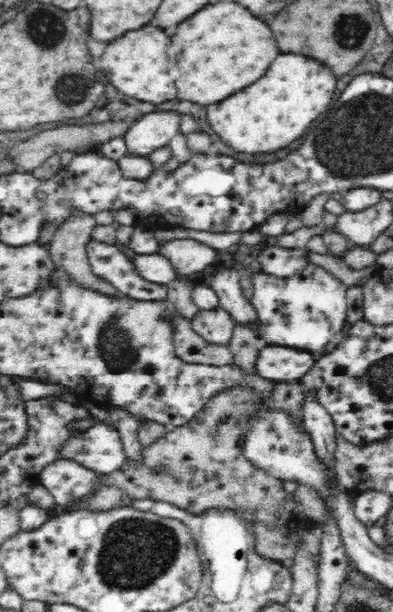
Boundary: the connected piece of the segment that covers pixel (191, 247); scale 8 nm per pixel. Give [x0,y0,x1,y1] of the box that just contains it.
[159,238,217,273]

